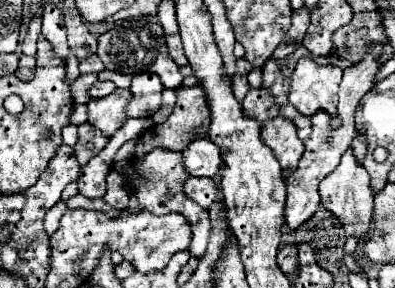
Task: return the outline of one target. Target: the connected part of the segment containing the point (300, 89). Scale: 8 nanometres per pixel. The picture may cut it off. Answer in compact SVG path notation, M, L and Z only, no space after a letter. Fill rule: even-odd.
M301 57L291 77L289 101L303 115L313 115L319 109L335 115L341 75L339 67L317 65L309 57Z

